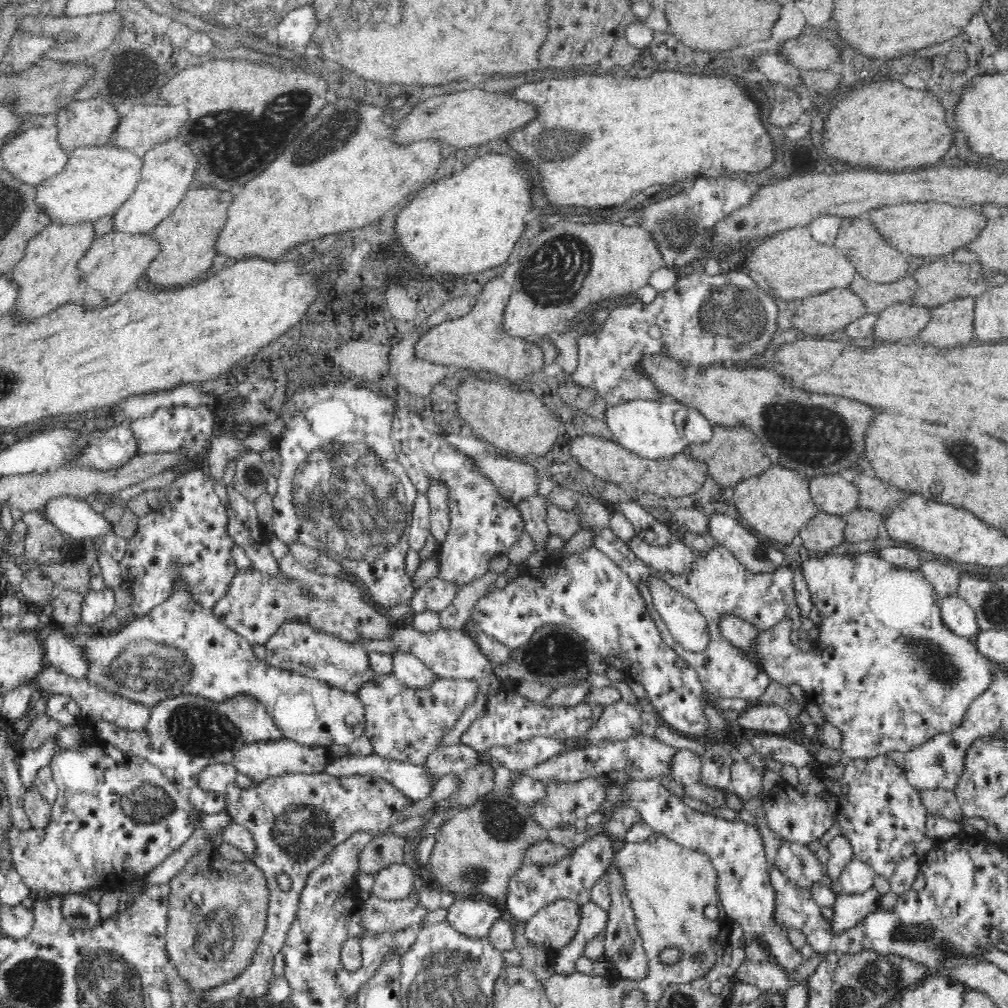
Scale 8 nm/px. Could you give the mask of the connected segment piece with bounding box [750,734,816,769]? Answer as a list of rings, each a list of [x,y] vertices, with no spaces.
[[[779,734],[754,737],[750,743],[763,758],[771,757],[783,765],[792,765],[797,769],[816,760],[815,753],[806,744],[800,744]]]

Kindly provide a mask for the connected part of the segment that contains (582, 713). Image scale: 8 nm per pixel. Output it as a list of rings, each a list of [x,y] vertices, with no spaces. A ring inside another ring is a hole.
[[[500,680],[496,692],[485,701],[481,714],[461,732],[461,739],[478,751],[484,752],[494,745],[510,747],[530,737],[577,737],[591,727],[593,711],[593,706],[587,702],[572,706],[549,706],[542,702],[532,702],[530,698],[520,694],[519,681]]]

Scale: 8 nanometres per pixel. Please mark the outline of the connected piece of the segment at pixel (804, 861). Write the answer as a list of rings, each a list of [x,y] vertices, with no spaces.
[[[784,841],[778,850],[776,863],[782,867],[782,871],[800,885],[810,888],[812,884],[820,882],[823,867],[815,854],[799,843]]]

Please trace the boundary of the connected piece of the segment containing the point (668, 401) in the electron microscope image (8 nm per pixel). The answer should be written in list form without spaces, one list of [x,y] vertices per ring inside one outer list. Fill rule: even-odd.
[[[659,394],[656,399],[632,399],[609,405],[604,412],[607,433],[624,448],[649,459],[670,457],[687,452],[686,446],[692,441],[707,441],[711,435],[712,424],[695,408],[676,401],[674,398]]]

